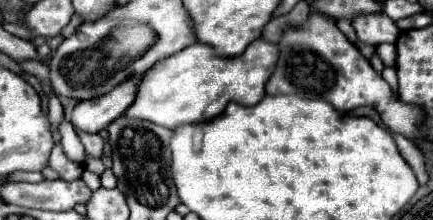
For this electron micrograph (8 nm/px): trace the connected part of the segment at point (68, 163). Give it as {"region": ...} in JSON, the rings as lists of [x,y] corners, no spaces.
{"region":[[[55,144],[51,156],[49,156],[49,166],[59,174],[61,180],[77,180],[83,174],[83,166],[79,166],[77,162],[69,160],[63,152],[61,144]]]}

